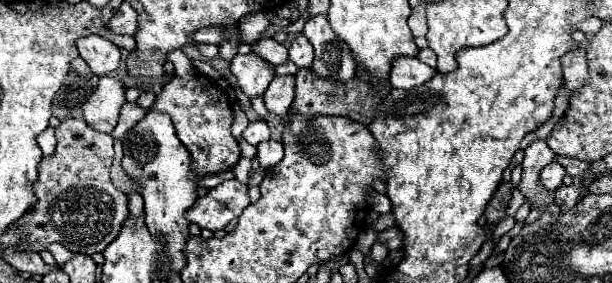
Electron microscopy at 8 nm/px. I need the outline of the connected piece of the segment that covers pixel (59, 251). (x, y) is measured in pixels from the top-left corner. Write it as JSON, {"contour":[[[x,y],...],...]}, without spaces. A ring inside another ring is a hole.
{"contour":[[[49,243],[49,245],[47,245],[47,251],[53,253],[57,265],[63,265],[65,261],[69,261],[69,259],[73,257],[73,253],[71,253],[65,245],[61,245],[61,243]]]}

